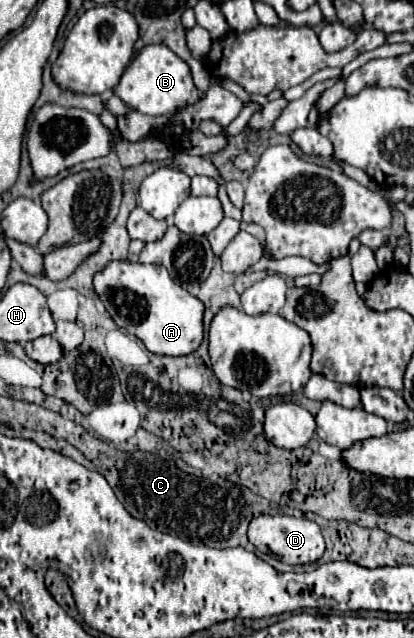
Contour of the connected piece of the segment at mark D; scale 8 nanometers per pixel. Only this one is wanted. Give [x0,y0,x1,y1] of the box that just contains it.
[249,514,325,564]

